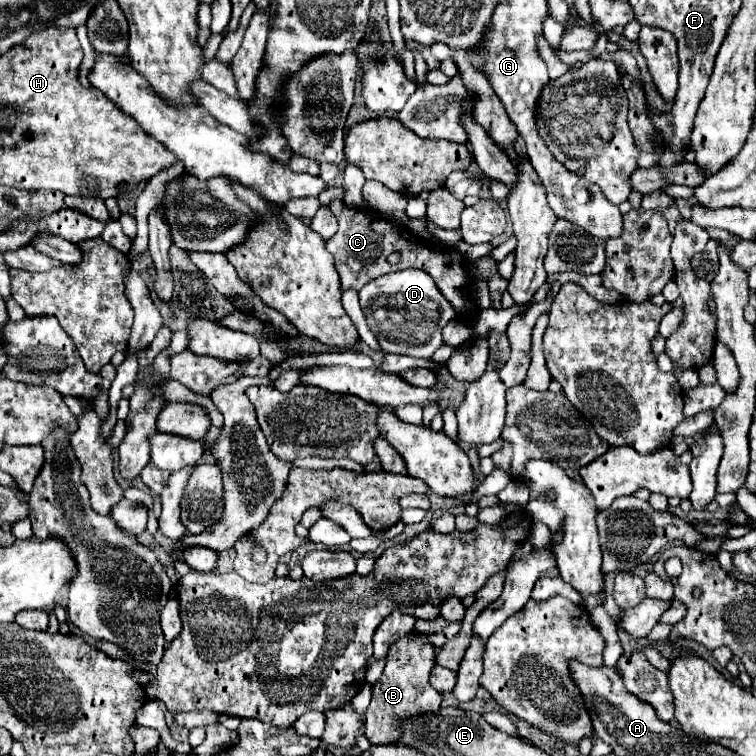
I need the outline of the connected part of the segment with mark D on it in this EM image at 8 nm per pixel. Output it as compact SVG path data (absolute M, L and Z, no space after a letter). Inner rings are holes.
M399 270L379 276L359 290L359 302L365 312L367 324L385 352L407 354L413 358L429 358L443 342L441 330L449 320L457 318L455 308L441 296L435 280L423 270ZM381 308L387 312L387 322L381 328Z

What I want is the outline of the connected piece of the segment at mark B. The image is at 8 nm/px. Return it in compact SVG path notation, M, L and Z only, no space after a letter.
M411 634L391 644L381 678L373 684L371 704L367 708L365 736L371 744L391 744L397 740L395 722L411 718L423 712L437 712L441 706L441 694L429 684L431 668L435 666L435 646L423 634Z

